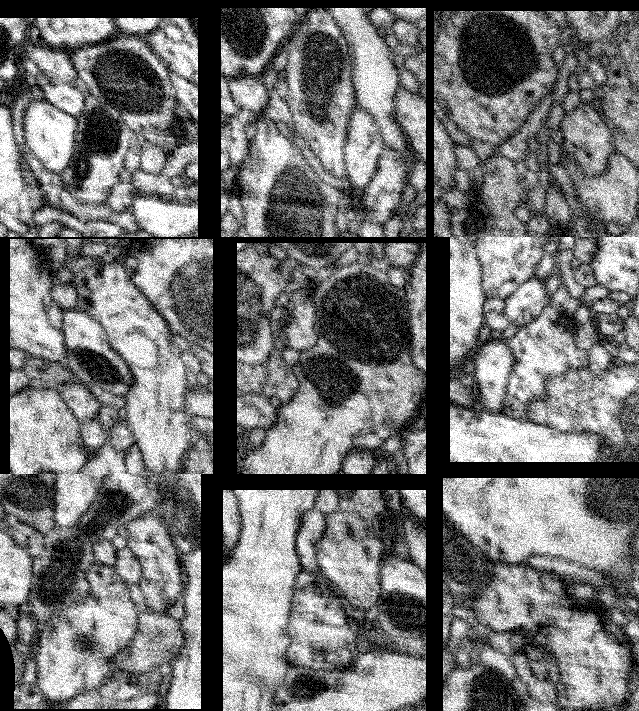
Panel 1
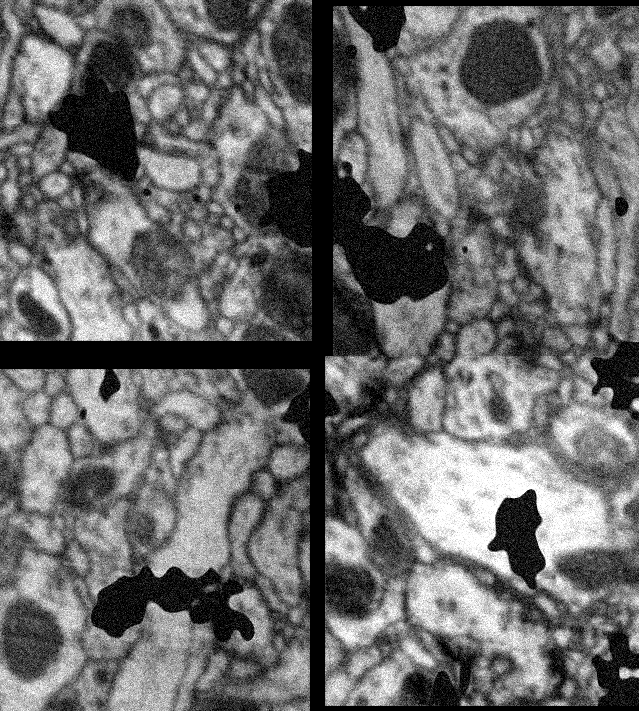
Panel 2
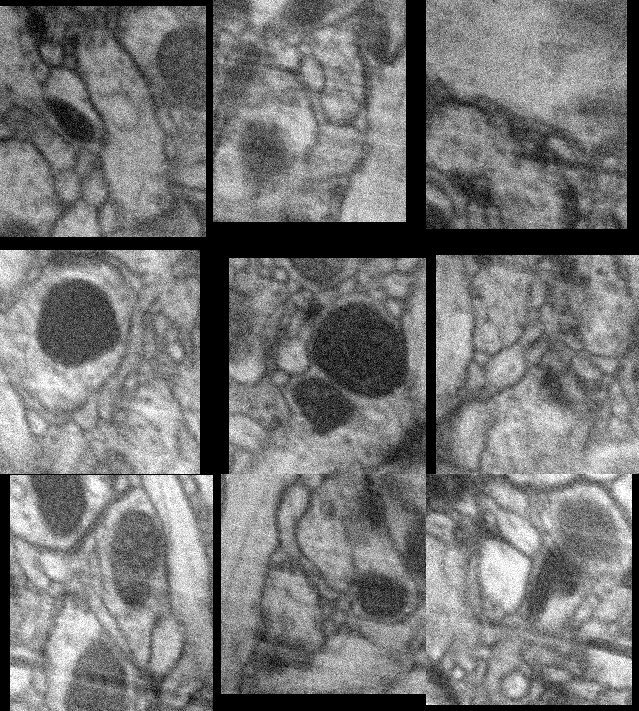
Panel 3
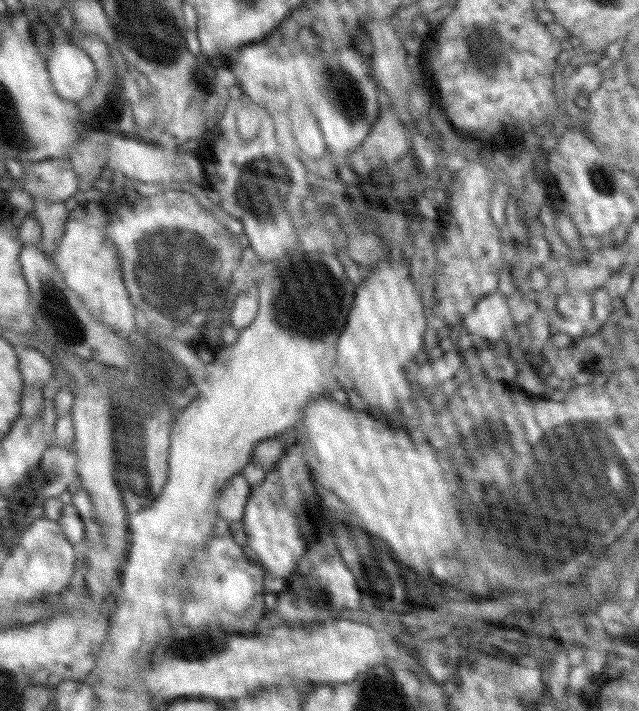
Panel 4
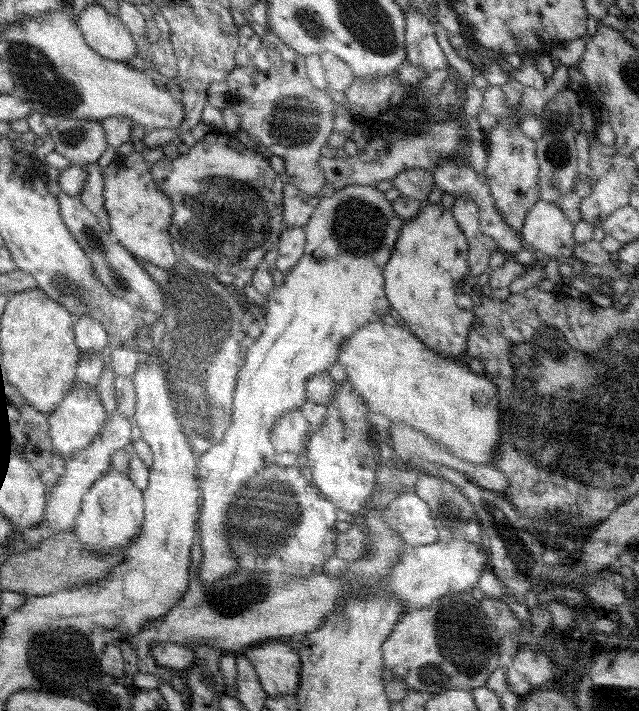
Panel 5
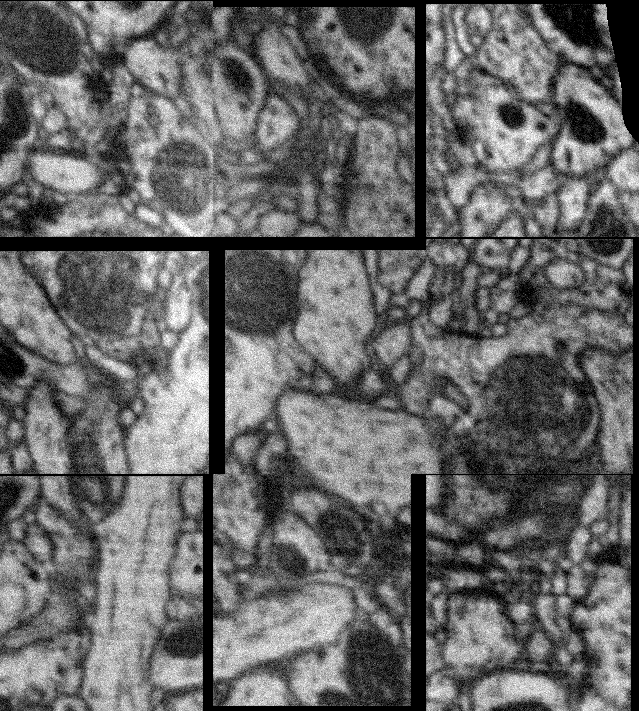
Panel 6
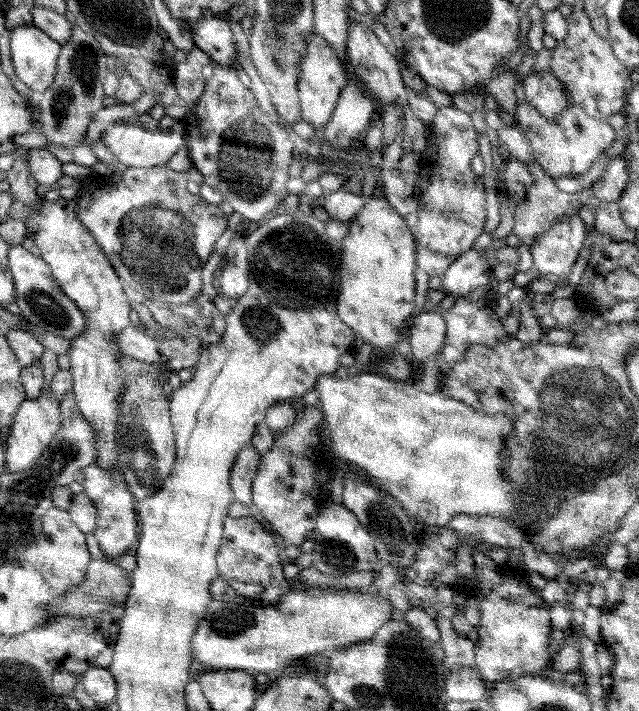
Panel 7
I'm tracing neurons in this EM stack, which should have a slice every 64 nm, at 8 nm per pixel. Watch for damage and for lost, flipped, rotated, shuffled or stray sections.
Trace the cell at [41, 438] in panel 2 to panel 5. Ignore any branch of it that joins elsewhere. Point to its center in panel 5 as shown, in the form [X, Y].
[72, 428]

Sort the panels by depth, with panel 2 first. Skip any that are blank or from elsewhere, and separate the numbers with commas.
2, 3, 1, 7, 6, 4, 5

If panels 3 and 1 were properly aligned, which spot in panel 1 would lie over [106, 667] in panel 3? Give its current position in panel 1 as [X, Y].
[302, 189]

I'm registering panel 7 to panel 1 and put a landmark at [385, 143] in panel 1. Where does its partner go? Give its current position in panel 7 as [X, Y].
[342, 92]

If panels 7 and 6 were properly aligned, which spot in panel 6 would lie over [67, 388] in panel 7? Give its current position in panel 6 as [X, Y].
[19, 433]

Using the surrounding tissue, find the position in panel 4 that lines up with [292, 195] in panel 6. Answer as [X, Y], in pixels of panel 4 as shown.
[383, 221]

